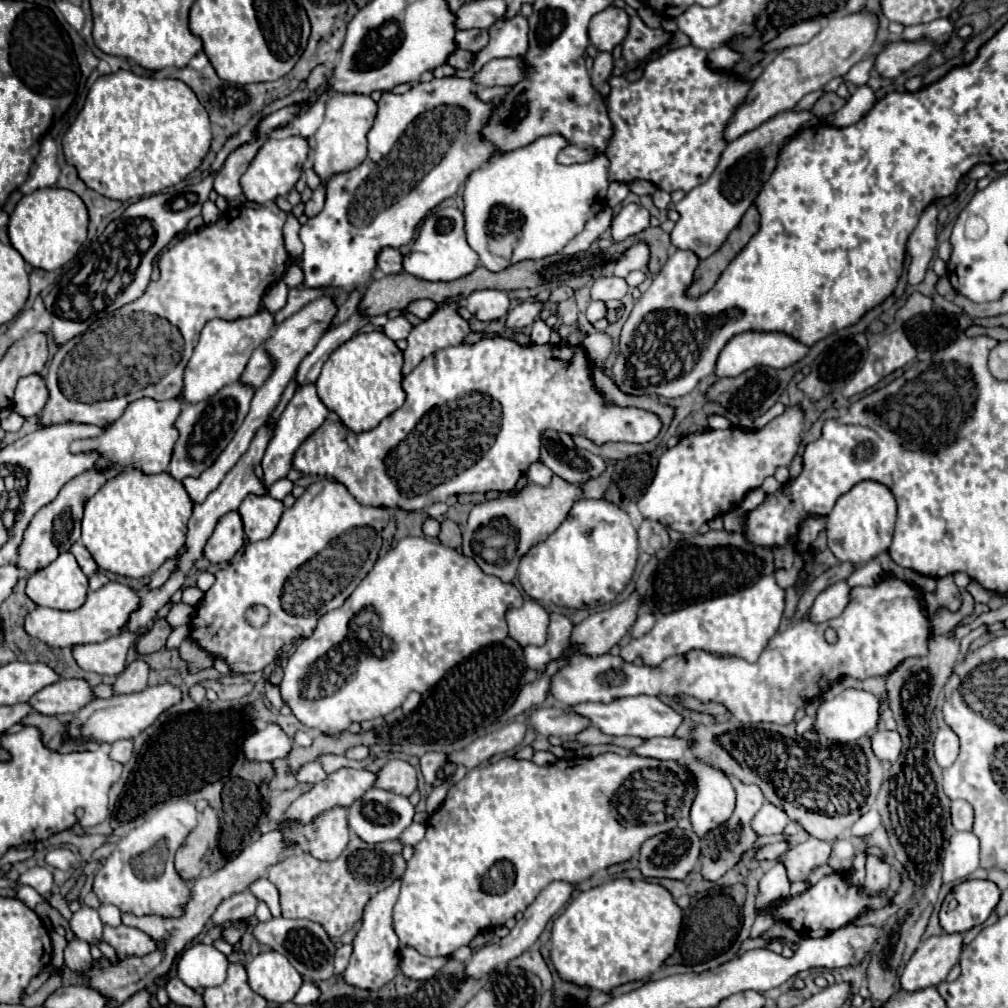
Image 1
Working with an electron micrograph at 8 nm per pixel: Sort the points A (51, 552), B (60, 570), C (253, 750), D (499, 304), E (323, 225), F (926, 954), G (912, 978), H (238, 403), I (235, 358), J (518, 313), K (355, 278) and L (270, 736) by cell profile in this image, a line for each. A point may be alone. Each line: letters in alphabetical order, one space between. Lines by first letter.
A
B
C L
D
E K
F G
H
I
J

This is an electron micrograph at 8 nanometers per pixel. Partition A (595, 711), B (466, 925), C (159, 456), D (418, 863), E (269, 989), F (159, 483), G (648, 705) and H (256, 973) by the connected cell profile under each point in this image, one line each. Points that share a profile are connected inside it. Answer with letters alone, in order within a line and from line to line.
A G
B D
C
E H
F

